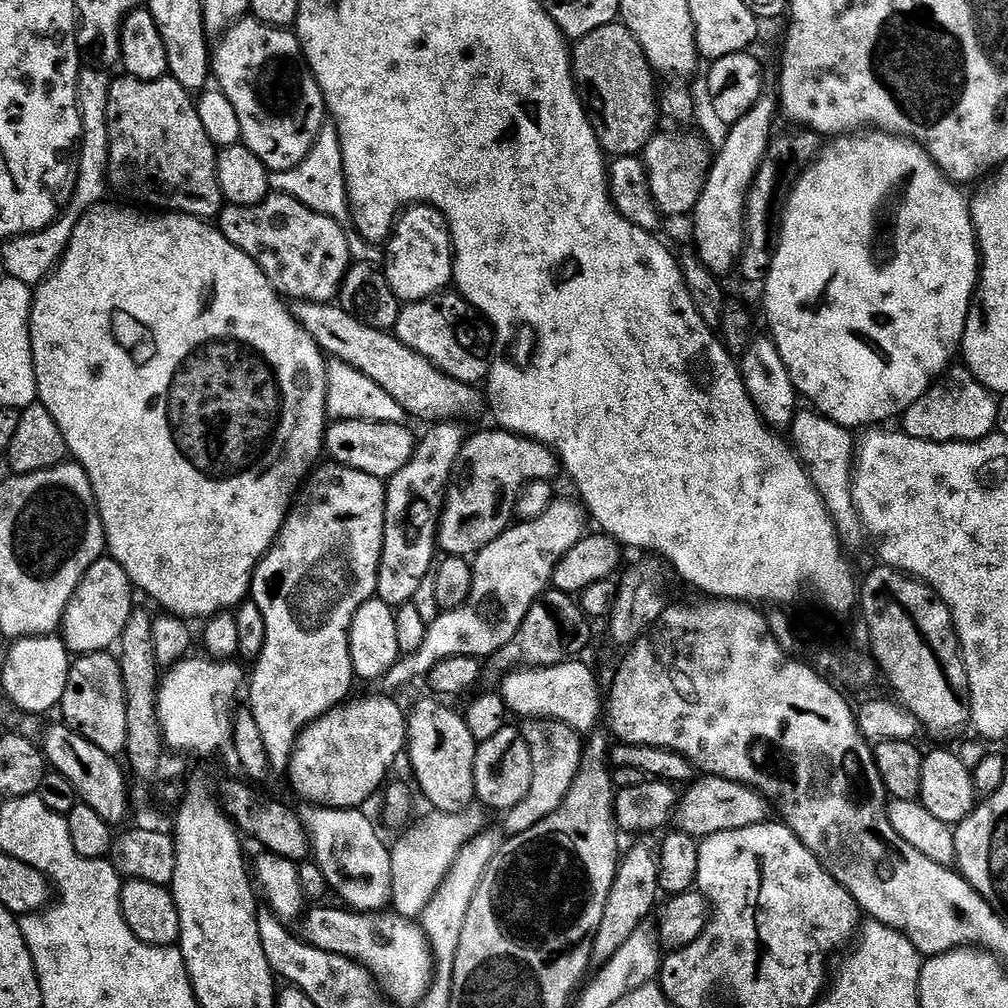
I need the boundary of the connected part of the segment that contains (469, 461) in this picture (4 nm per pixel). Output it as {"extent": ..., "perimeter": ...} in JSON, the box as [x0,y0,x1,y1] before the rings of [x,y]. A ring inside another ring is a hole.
{"extent":[438,426,561,558],"perimeter":[[[493,426],[489,432],[476,432],[465,439],[458,461],[458,475],[451,481],[448,495],[444,498],[444,509],[438,521],[438,548],[441,553],[461,558],[475,557],[494,538],[498,538],[513,523],[512,511],[516,508],[516,499],[527,484],[535,480],[548,480],[557,471],[561,471],[560,457],[538,440],[522,436],[519,432],[509,432],[499,426]]]}

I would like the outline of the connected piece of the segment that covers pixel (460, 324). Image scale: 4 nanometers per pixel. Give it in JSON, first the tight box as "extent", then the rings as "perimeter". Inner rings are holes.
{"extent":[394,290,489,385],"perimeter":[[[445,290],[439,292],[437,296],[403,305],[394,335],[407,348],[422,354],[422,358],[426,358],[435,368],[440,368],[455,380],[479,385],[480,380],[489,379],[489,325],[484,317],[469,304],[468,299],[455,290]]]}

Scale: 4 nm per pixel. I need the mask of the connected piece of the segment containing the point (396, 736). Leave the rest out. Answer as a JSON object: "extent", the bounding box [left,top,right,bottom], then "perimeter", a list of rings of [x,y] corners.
{"extent":[286,696,408,809],"perimeter":[[[360,696],[349,699],[347,702],[329,709],[324,716],[320,716],[318,719],[307,724],[300,732],[300,737],[296,740],[296,745],[292,751],[292,756],[288,760],[288,767],[286,769],[286,775],[288,780],[292,783],[292,788],[301,796],[300,800],[309,804],[319,805],[321,808],[354,808],[359,809],[364,806],[364,803],[379,790],[380,787],[385,787],[384,779],[388,776],[388,771],[396,764],[396,759],[399,756],[403,757],[406,752],[406,745],[408,743],[408,722],[406,719],[405,709],[400,709],[394,701],[388,696]]]}

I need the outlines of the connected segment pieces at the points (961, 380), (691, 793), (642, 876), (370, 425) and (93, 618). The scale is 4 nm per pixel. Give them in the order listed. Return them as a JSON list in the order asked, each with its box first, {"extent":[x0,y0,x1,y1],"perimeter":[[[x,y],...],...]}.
[{"extent":[902,366,1000,444],"perimeter":[[[952,366],[934,381],[926,394],[918,398],[902,414],[902,430],[910,438],[929,440],[935,444],[951,444],[953,440],[981,440],[996,432],[1000,409],[997,397],[967,366]]]},{"extent":[674,774,770,838],"perimeter":[[[708,774],[700,779],[704,780],[693,779],[679,797],[674,811],[674,824],[679,831],[703,838],[726,830],[742,830],[742,826],[762,824],[769,819],[770,806],[754,789],[733,780],[724,780],[721,776]]]},{"extent":[594,844,660,966],"perimeter":[[[644,844],[630,849],[628,853],[625,851],[614,873],[602,918],[594,928],[594,960],[595,963],[597,960],[597,965],[603,966],[631,936],[641,931],[640,923],[651,914],[656,896],[660,895],[660,861],[657,853],[653,849],[651,852]]]},{"extent":[324,418,418,482],"perimeter":[[[385,418],[383,420],[337,420],[329,423],[324,433],[327,455],[332,455],[329,457],[344,468],[354,468],[387,482],[394,473],[402,470],[402,466],[406,466],[406,462],[410,462],[410,458],[416,453],[418,443],[417,437],[412,437],[412,432],[406,425],[391,424],[390,421],[391,419]]]},{"extent":[59,554,134,653],"perimeter":[[[105,554],[86,570],[60,620],[59,635],[69,653],[107,652],[120,640],[134,607],[134,585],[126,570]]]}]

